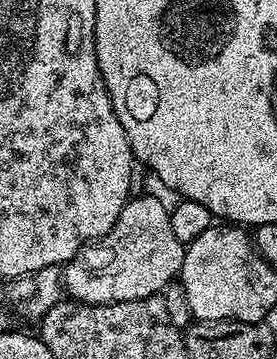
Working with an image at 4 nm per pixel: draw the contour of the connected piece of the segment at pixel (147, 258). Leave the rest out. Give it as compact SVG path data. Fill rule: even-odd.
M142 194L138 198L131 198L126 208L120 213L116 225L102 239L87 243L81 247L70 262L65 264L62 272L64 291L71 300L79 303L119 303L143 299L149 295L157 295L162 286L170 278L177 276L182 269L182 262L186 256L186 247L176 241L176 233L172 233L170 213L165 212L163 206L152 196Z

